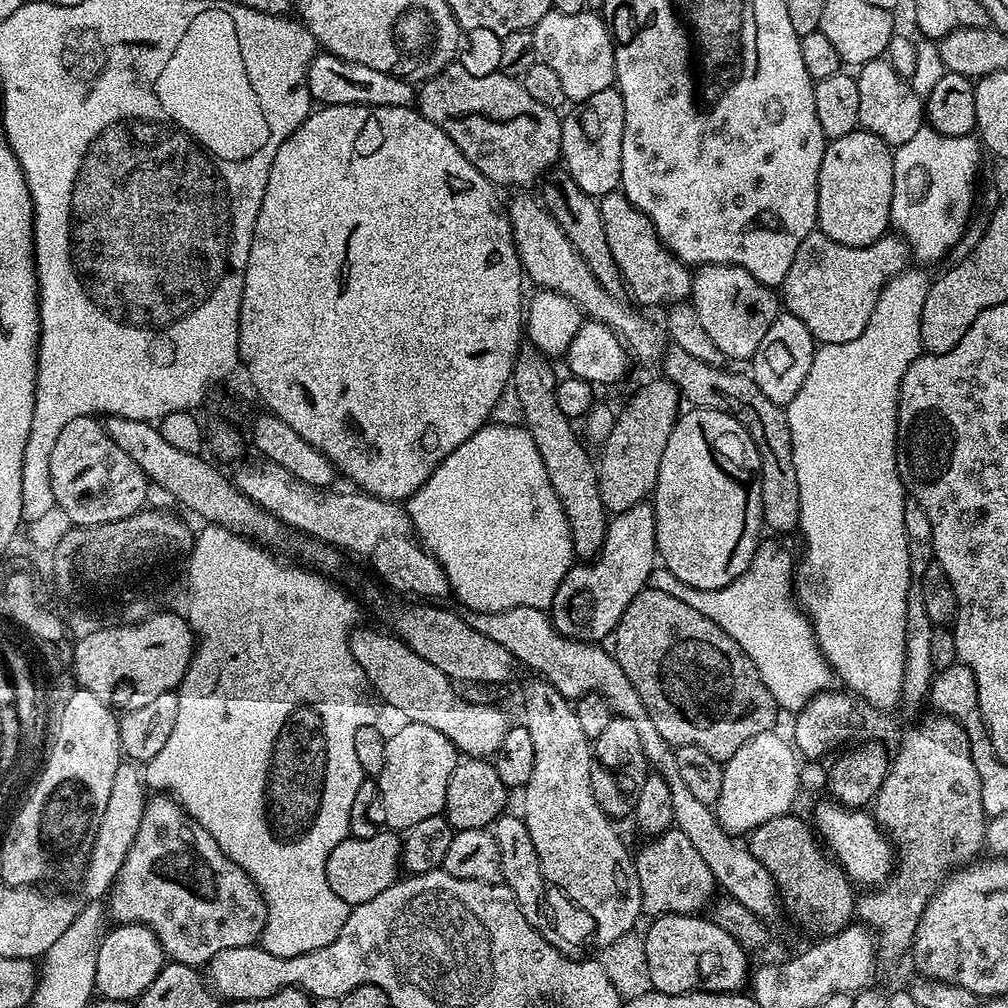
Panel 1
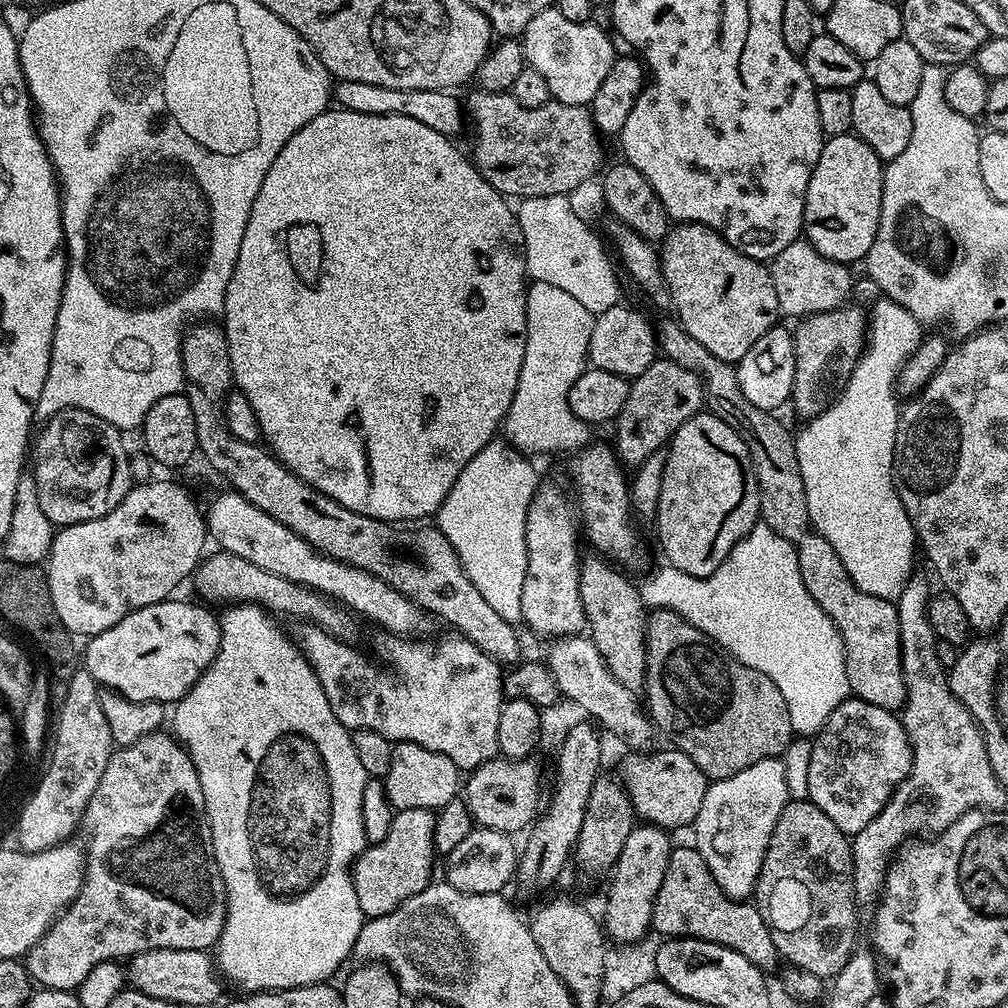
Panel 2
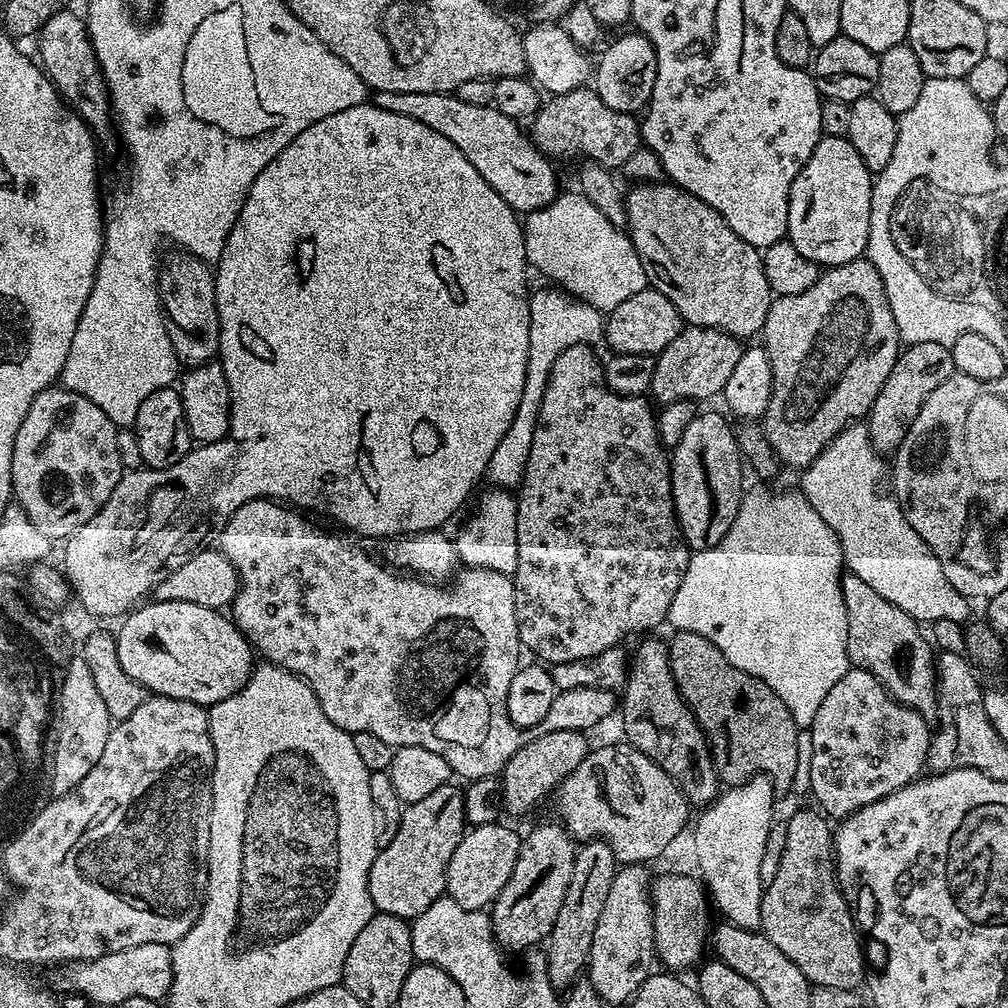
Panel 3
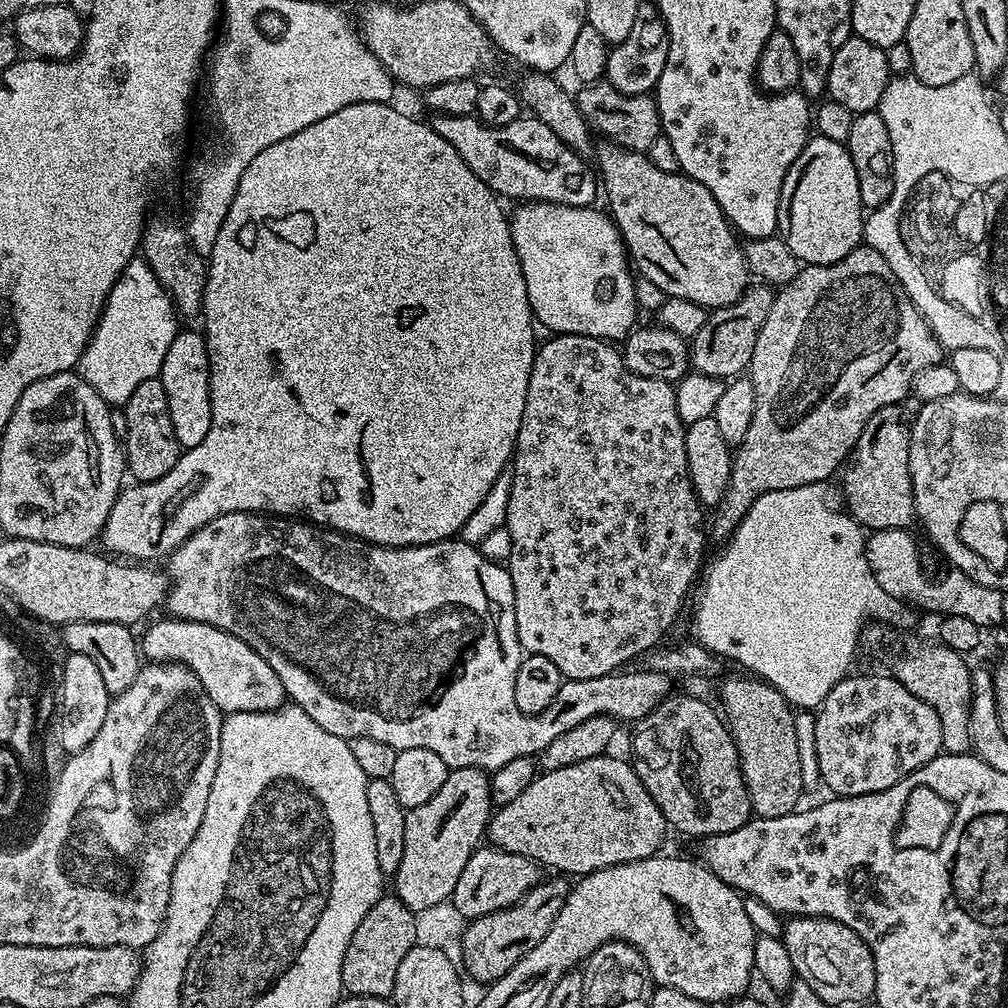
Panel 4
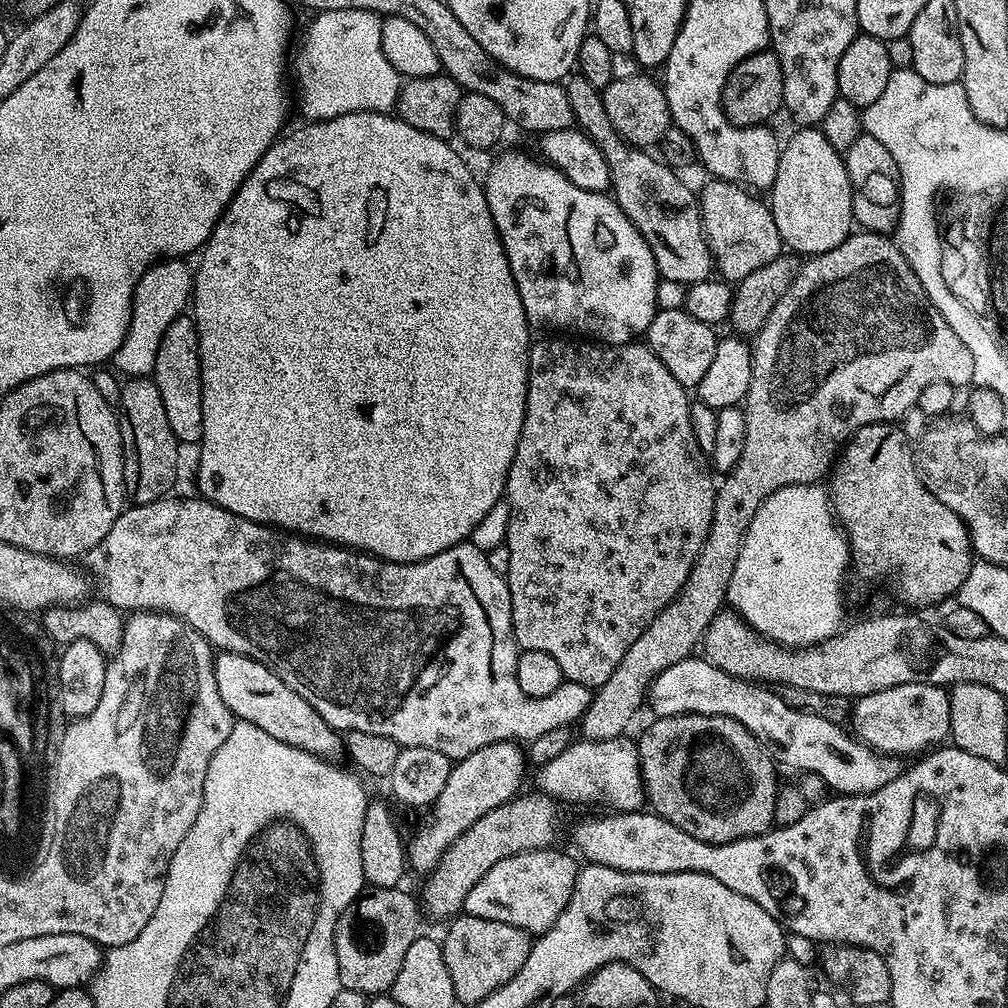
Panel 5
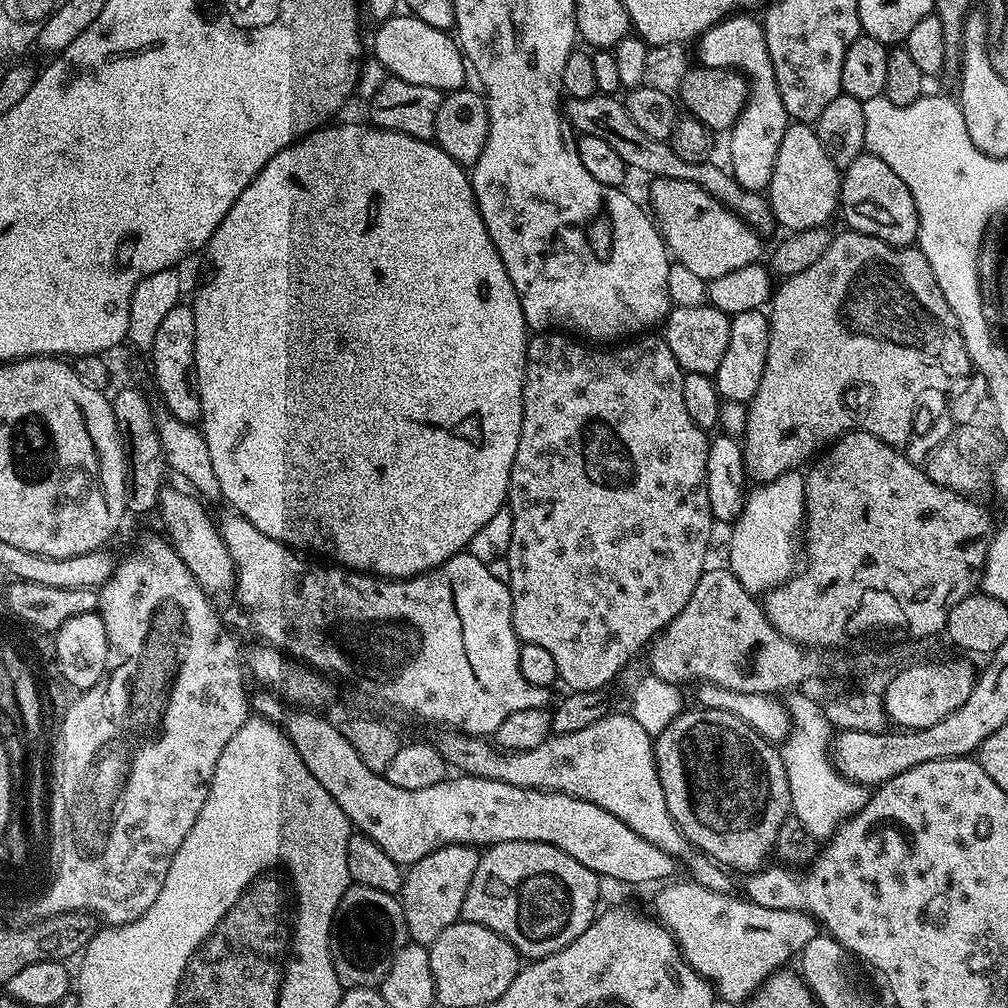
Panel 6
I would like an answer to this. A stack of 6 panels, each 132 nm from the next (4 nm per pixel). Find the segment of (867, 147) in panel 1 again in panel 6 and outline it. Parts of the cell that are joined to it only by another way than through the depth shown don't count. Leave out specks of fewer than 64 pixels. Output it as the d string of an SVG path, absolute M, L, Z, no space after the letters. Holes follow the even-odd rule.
M808 122L789 123L786 134L782 134L774 174L766 189L766 199L776 215L777 225L788 228L784 230L789 233L825 227L840 207L841 179L841 169L830 162L830 154L826 154L826 146L818 142L815 127Z

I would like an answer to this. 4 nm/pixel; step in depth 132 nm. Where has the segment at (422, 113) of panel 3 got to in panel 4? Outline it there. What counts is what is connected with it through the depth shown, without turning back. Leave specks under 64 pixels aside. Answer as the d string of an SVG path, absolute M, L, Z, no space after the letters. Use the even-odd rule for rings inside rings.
M436 114L430 120L432 129L458 154L462 154L462 162L486 182L486 186L491 192L496 193L497 197L505 198L509 196L515 202L539 202L541 204L561 204L562 206L574 206L575 208L586 208L597 203L598 196L598 176L590 167L589 161L580 156L546 122L536 119L535 116L528 114L523 118L510 122L506 126L490 126L484 124L475 115L471 116L451 116L450 114Z

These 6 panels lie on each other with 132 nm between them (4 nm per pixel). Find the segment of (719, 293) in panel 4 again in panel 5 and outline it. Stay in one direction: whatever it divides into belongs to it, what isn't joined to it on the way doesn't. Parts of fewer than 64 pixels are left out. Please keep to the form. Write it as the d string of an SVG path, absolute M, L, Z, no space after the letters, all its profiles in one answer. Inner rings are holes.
M579 74L569 75L566 87L575 127L585 132L596 143L598 150L602 150L602 154L606 158L606 166L610 166L611 195L618 207L626 214L626 218L630 218L630 222L634 222L634 226L640 231L642 238L646 238L646 242L652 247L656 271L664 280L678 282L685 286L709 279L714 272L714 261L712 252L708 249L708 241L704 238L704 223L700 217L700 202L697 193L691 192L676 177L679 175L669 168L663 159L657 158L655 155L652 157L651 151L637 148L621 138L606 114L601 89L590 86L590 82L586 82L586 78L582 78Z

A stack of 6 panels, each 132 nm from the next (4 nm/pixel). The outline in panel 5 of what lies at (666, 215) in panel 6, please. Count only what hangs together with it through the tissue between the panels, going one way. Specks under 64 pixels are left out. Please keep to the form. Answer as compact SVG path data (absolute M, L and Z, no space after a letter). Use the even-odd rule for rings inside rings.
M717 178L709 181L698 192L704 238L712 252L715 271L725 281L738 282L746 278L746 274L754 274L758 266L766 266L766 262L774 262L774 258L782 255L778 226L774 226L771 207L765 201L763 204L762 201L755 200L752 197L755 195L747 187Z

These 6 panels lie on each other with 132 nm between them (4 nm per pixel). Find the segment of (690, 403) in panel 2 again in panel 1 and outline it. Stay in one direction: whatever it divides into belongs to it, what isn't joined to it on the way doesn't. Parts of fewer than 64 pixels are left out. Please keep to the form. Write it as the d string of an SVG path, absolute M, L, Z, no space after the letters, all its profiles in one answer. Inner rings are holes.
M667 378L644 384L616 417L616 425L602 441L604 448L598 452L600 497L604 511L609 514L625 512L630 506L645 503L655 493L658 466L662 466L662 453L666 442L681 415L682 394Z

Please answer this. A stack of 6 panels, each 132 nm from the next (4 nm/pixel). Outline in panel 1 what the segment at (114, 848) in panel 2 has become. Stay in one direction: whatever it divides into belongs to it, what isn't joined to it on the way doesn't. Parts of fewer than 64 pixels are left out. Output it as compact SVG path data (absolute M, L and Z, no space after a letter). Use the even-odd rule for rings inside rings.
M156 794L153 796L156 797L153 800L151 797L144 805L144 813L142 814L142 822L138 826L138 834L134 834L134 842L128 848L126 858L122 862L122 868L119 874L116 875L116 882L112 885L110 895L107 897L107 900L109 899L108 908L112 911L113 921L116 924L141 924L142 926L146 926L160 939L160 945L164 947L165 957L169 961L178 964L207 966L214 957L222 954L222 950L234 950L238 946L256 944L264 932L266 918L268 917L268 907L264 905L264 899L259 890L257 890L256 883L248 877L246 870L242 870L242 866L235 864L220 849L218 842L214 842L211 834L196 819L188 815L184 811L184 807L181 804L177 804L171 795Z

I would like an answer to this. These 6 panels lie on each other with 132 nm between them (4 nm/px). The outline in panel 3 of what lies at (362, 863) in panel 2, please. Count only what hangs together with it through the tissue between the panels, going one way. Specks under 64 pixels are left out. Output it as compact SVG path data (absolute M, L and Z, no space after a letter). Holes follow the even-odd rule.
M449 782L447 784L443 784L442 786L438 786L438 790L433 790L429 794L428 797L421 798L420 801L407 805L407 807L405 807L403 809L403 811L401 811L400 821L398 822L398 830L387 841L388 845L386 845L385 848L383 845L383 847L381 847L379 849L379 851L377 851L376 857L374 858L374 862L370 866L370 874L368 875L368 889L370 890L370 898L372 899L372 907L373 907L373 909L375 909L376 912L385 912L386 914L394 914L398 918L402 918L403 920L411 922L411 921L415 920L417 916L421 916L423 914L423 912L425 912L426 910L430 910L430 906L434 906L434 902L436 900L440 899L441 896L445 895L445 892L446 892L446 870L450 866L450 858L451 858L451 856L454 855L454 850L458 850L458 842L461 840L461 838L463 838L464 833L466 831L466 821L464 818L464 788L460 787L460 786L458 786L458 788L455 788L454 785L455 785L455 783Z

